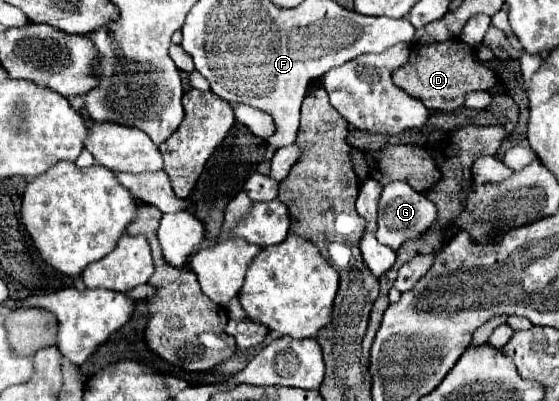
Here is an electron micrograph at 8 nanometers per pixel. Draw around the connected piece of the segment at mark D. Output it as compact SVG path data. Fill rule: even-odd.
M462 40L436 42L428 46L410 46L410 60L394 72L394 84L406 94L418 98L428 110L450 112L464 104L464 94L472 90L488 90L496 84L496 74L476 60L474 48Z

